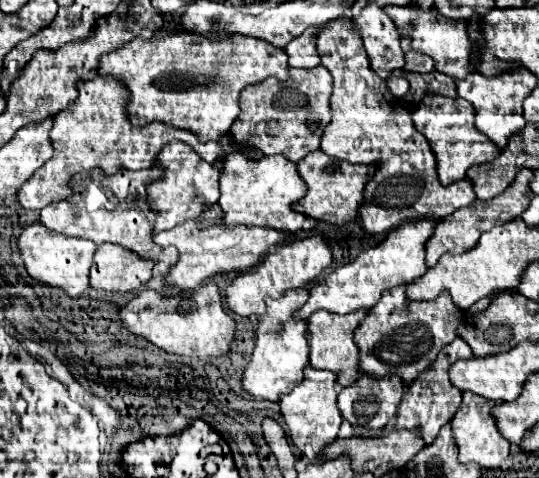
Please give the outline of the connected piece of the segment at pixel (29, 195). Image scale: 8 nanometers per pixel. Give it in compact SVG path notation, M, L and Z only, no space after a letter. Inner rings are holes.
M96 77L90 81L80 83L78 87L78 97L70 103L70 107L62 109L60 113L54 115L52 119L52 147L54 155L40 167L28 183L24 183L18 191L18 203L24 209L40 211L48 203L58 203L58 197L64 199L68 197L68 183L70 179L80 173L80 171L90 171L90 169L102 169L104 175L112 175L118 169L128 169L128 171L140 171L152 167L152 159L160 153L160 147L168 143L168 139L180 139L208 163L216 163L224 159L226 151L218 141L212 143L200 143L196 135L190 135L190 131L180 131L180 129L170 129L168 125L160 121L154 121L142 127L132 127L128 119L124 119L124 103L128 103L128 93L116 79L104 79Z

